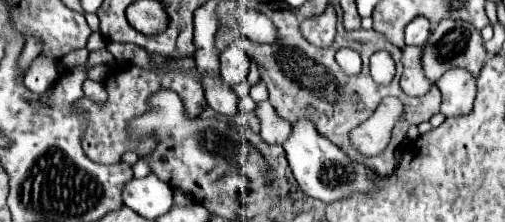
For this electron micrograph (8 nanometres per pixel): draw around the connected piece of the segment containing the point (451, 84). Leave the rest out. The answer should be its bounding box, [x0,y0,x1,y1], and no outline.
[436,71,476,117]

